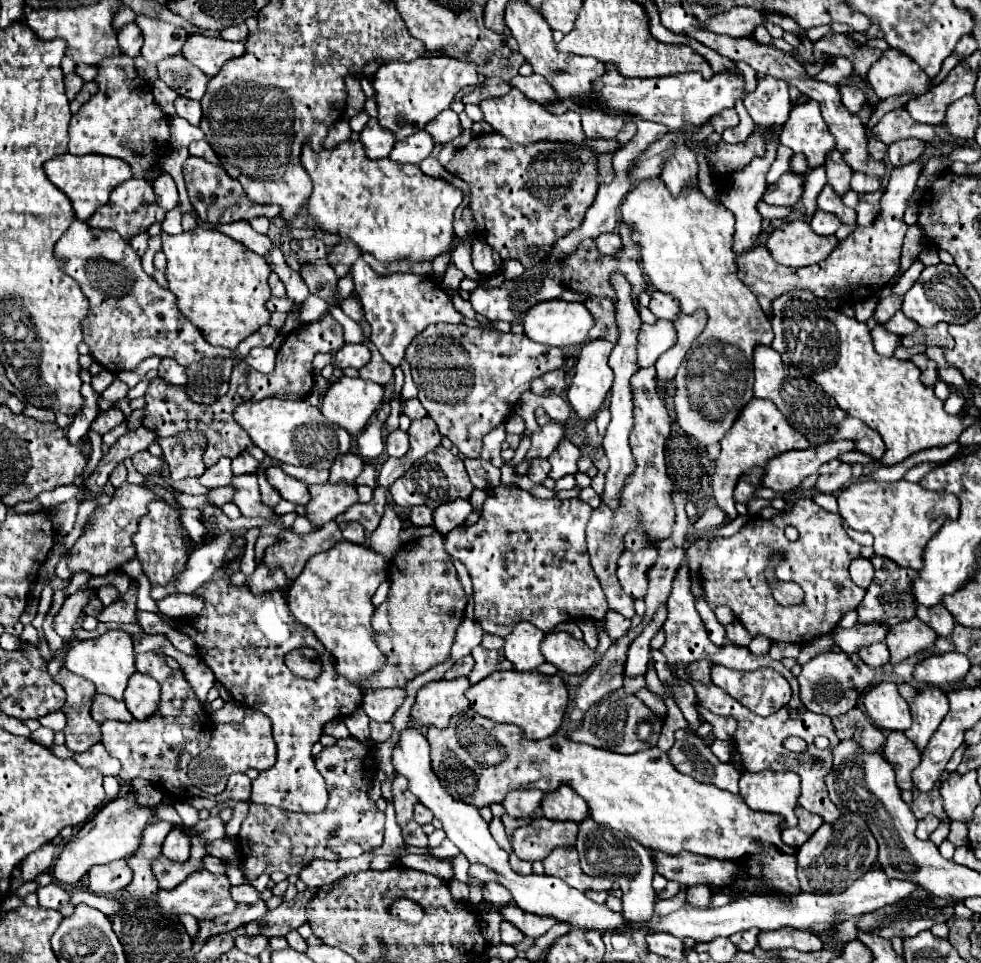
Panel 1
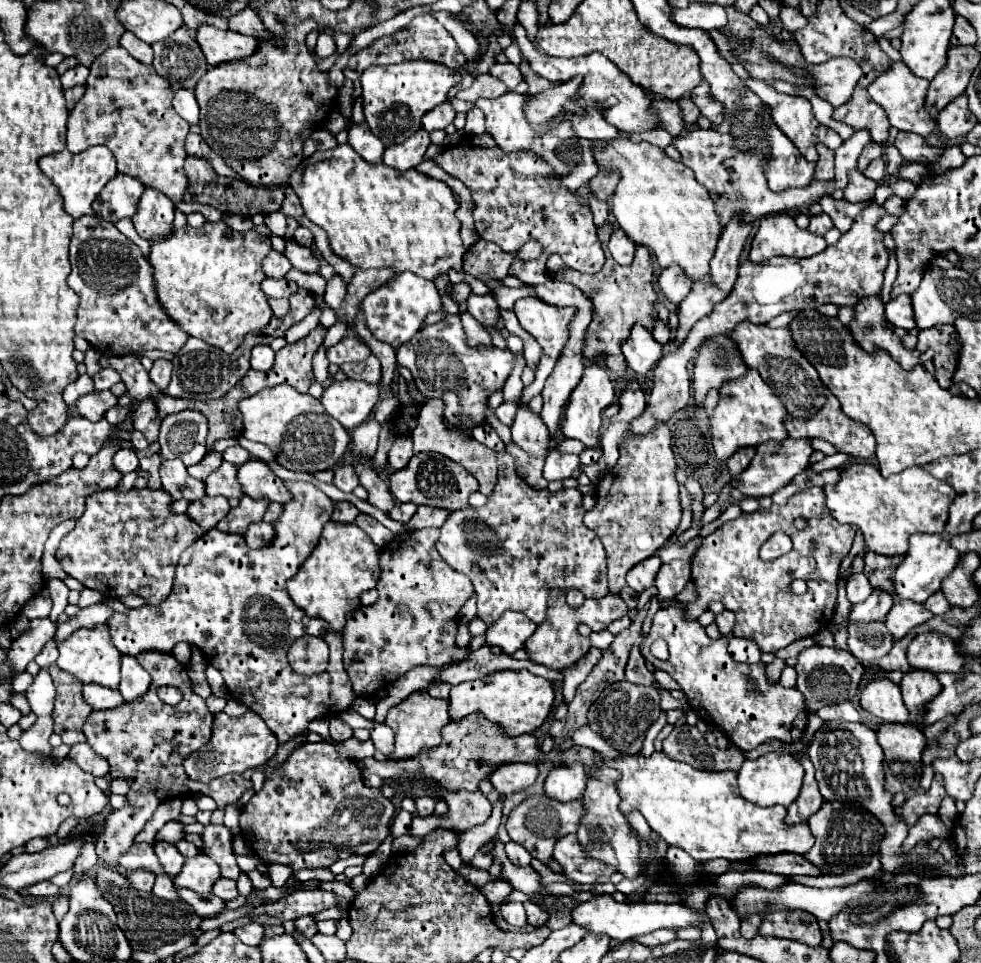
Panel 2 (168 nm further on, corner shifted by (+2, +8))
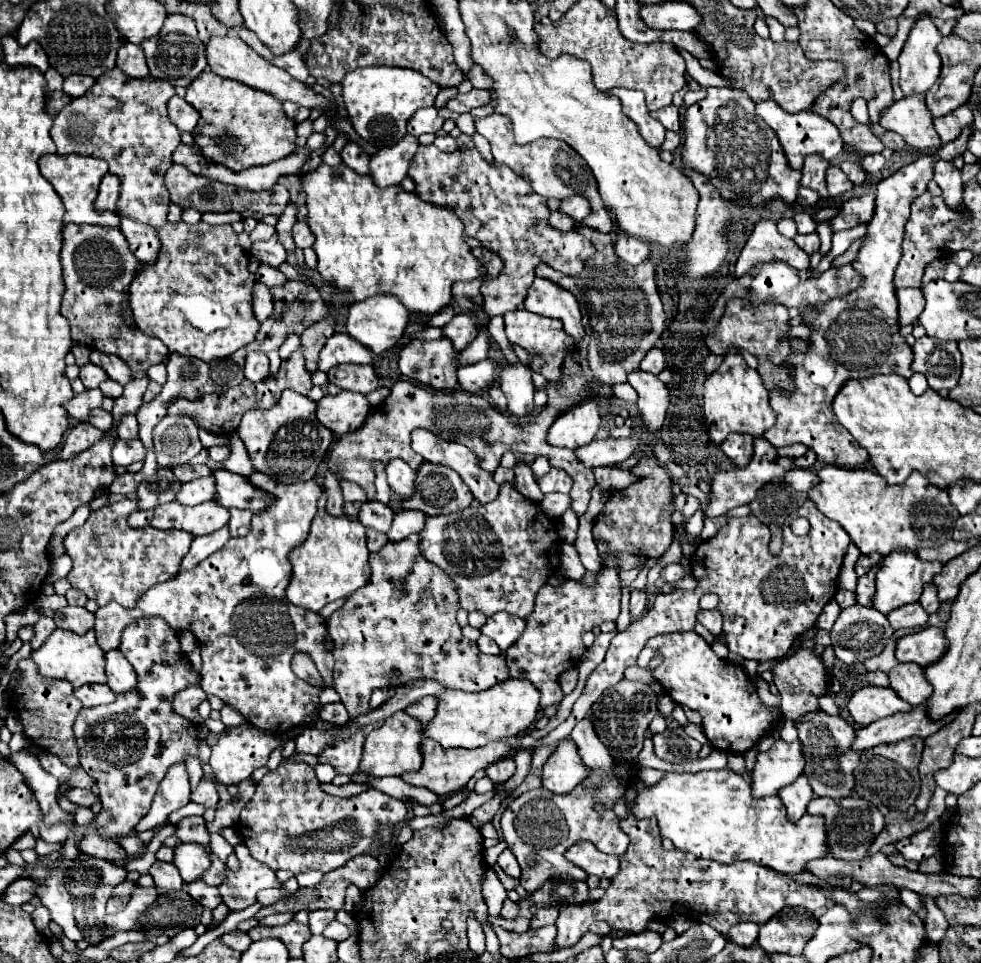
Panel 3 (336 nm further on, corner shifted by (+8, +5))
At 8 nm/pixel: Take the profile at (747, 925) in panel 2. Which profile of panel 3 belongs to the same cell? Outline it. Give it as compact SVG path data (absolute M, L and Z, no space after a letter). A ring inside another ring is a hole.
M738 923L736 927L732 927L728 931L728 937L742 947L750 947L752 943L756 943L756 935L758 935L758 925L756 923Z

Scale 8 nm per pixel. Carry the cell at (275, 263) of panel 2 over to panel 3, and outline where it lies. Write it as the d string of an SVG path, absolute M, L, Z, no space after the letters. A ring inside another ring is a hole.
M272 237L268 241L252 243L250 255L260 265L270 265L270 267L280 267L286 261L286 251L282 249L282 245L280 245L280 241L276 237Z

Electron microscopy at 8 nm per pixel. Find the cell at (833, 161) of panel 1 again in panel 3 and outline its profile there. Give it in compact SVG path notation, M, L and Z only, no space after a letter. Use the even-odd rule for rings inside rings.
M808 155L804 159L804 167L802 167L802 185L810 187L814 191L820 193L822 199L828 199L828 185L826 185L826 169L828 169L828 161L822 155Z

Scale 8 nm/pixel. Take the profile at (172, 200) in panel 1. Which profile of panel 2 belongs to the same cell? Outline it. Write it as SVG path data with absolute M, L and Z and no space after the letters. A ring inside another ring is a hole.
M146 188L142 200L138 202L138 212L132 218L140 238L146 240L152 240L154 236L166 238L168 234L172 234L172 220L174 206L170 204L170 200L162 192Z

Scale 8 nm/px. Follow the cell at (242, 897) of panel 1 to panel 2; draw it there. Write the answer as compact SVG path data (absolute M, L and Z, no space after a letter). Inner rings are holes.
M220 878L216 884L214 884L214 890L212 894L216 894L218 898L222 898L224 902L226 900L232 900L238 896L238 890L236 890L236 882L232 880L226 880L226 878Z

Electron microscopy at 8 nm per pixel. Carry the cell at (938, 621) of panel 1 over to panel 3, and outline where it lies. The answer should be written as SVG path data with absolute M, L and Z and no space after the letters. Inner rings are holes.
M928 583L928 587L924 587L922 597L920 597L920 605L926 609L926 613L936 613L938 611L940 601L938 601L938 591L936 591L934 583Z

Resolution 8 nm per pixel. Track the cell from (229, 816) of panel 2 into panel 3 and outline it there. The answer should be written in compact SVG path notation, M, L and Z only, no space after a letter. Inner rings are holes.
M218 833L210 835L210 848L221 860L226 861L227 857L234 851L234 848Z

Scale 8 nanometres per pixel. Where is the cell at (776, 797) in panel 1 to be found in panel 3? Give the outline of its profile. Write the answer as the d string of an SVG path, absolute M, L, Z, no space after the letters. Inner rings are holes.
M778 739L768 751L758 753L752 769L752 797L762 799L778 795L782 787L794 783L804 769L802 745Z

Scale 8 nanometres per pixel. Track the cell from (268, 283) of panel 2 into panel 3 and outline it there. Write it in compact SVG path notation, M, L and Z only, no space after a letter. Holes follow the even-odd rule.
M260 265L260 267L258 267L256 279L258 279L260 283L264 283L268 289L282 287L282 285L284 285L284 281L286 281L286 277L284 277L284 275L282 275L278 269L268 267L268 265Z

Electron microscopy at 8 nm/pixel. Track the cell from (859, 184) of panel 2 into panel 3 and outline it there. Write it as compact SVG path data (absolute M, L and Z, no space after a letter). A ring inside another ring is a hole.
M830 165L826 171L826 181L828 181L828 191L830 197L838 197L850 189L854 189L854 183L846 177L846 173L838 165Z

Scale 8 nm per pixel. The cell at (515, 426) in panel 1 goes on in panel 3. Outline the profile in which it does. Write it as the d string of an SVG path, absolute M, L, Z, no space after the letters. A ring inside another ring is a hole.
M516 309L504 315L504 323L506 323L506 335L510 337L510 343L520 345L528 349L530 353L536 353L532 359L532 369L542 373L550 383L558 381L560 379L560 359L564 357L564 347L568 347L568 335L564 335L560 319L536 315L526 309Z

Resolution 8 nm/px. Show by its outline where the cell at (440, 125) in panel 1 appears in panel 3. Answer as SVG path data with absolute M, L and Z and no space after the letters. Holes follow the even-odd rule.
M426 107L416 111L412 119L408 121L408 133L414 137L420 137L422 133L436 133L442 129L444 119L438 115L436 107Z

